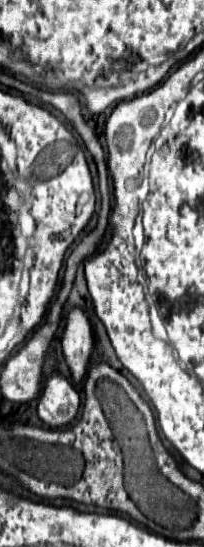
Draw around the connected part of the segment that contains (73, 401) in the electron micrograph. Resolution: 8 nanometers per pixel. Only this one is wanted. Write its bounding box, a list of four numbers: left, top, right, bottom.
[37,372,79,428]

